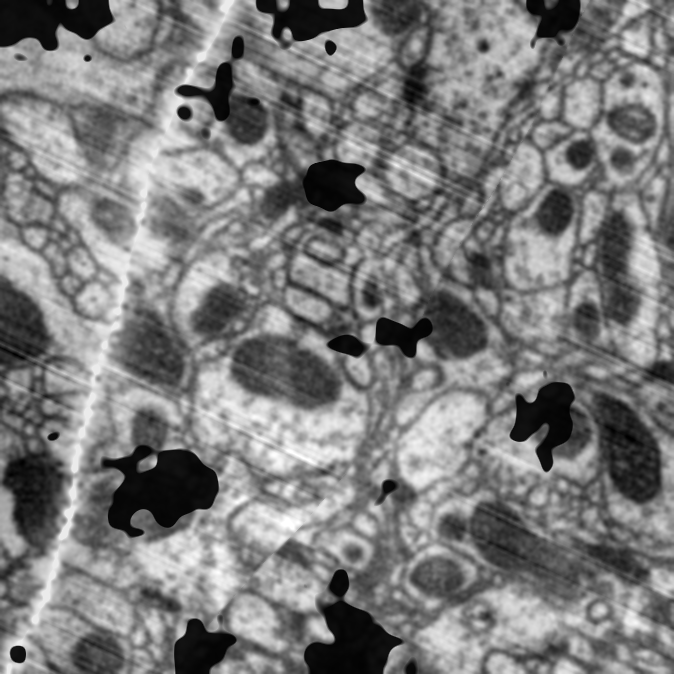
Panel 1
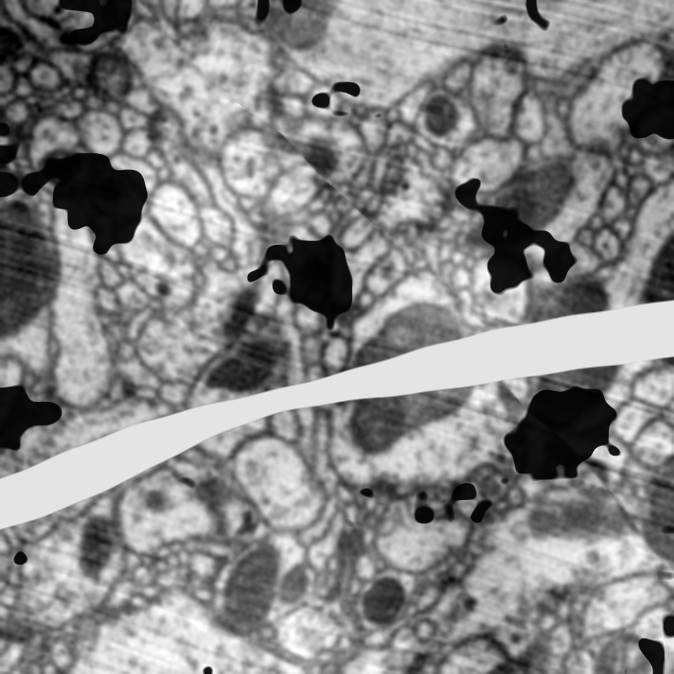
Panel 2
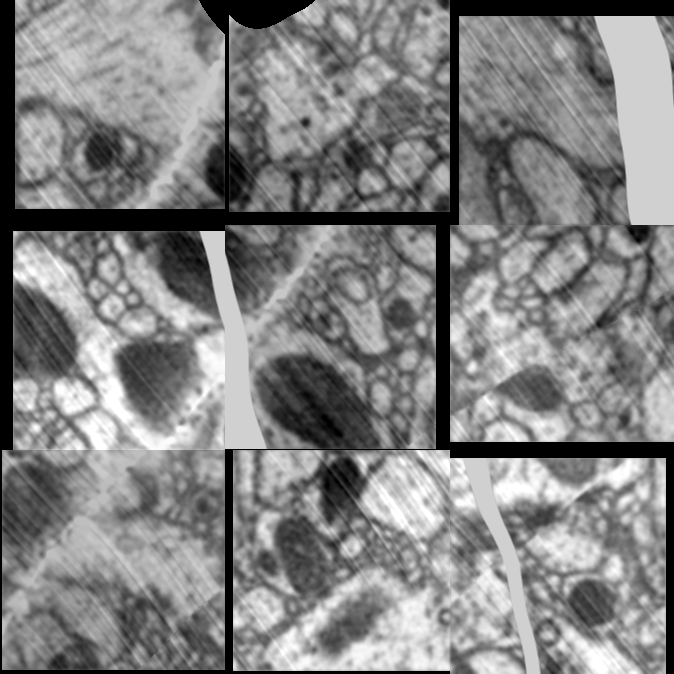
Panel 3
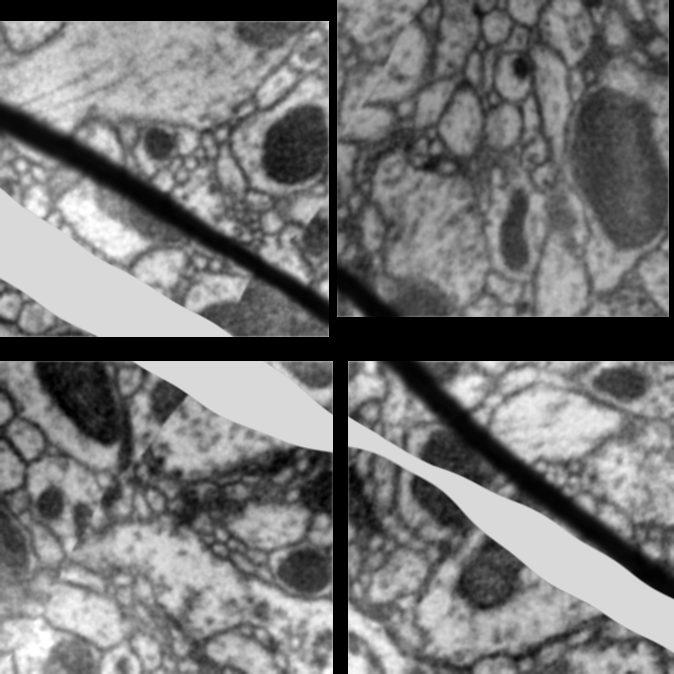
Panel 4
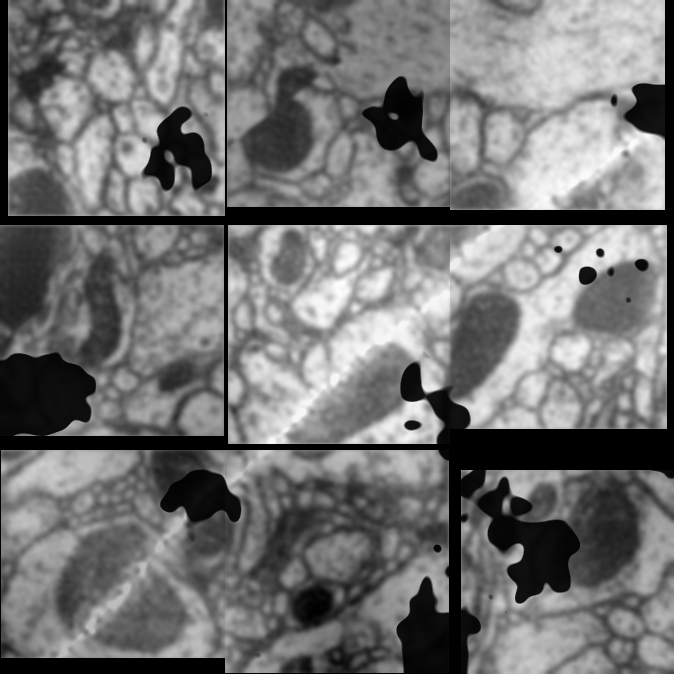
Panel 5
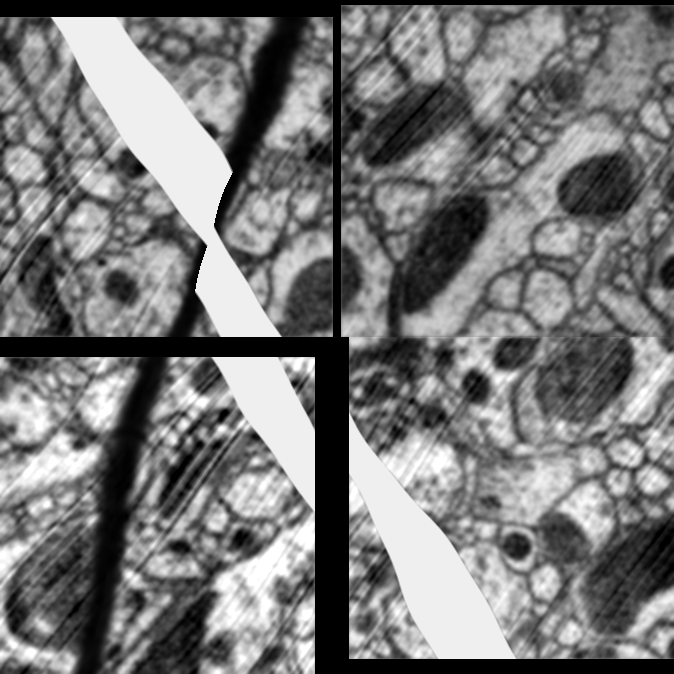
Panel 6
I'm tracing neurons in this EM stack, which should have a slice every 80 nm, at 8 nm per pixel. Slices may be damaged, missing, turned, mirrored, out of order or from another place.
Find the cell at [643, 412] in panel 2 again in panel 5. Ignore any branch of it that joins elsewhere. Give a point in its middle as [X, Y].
[530, 390]

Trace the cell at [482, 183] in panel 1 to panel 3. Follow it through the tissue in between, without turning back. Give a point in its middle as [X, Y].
[570, 256]

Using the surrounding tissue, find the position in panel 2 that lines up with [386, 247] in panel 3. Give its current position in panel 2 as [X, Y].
[322, 194]

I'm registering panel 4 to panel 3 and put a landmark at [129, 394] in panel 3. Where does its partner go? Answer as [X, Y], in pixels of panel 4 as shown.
[45, 396]

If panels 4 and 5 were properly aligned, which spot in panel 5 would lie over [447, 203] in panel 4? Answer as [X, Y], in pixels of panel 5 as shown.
[169, 291]

